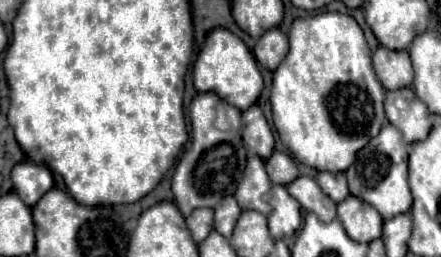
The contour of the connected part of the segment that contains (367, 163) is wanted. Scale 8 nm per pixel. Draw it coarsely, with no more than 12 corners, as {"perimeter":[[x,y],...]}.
{"perimeter":[[393,124],[345,172],[383,220],[409,212],[409,148]]}

